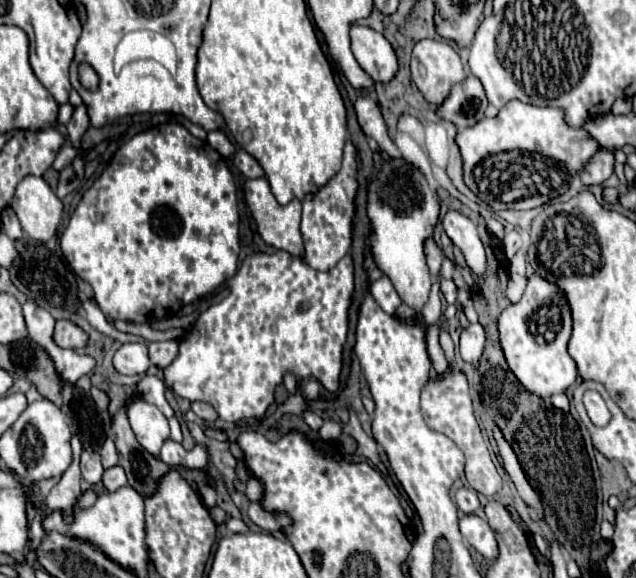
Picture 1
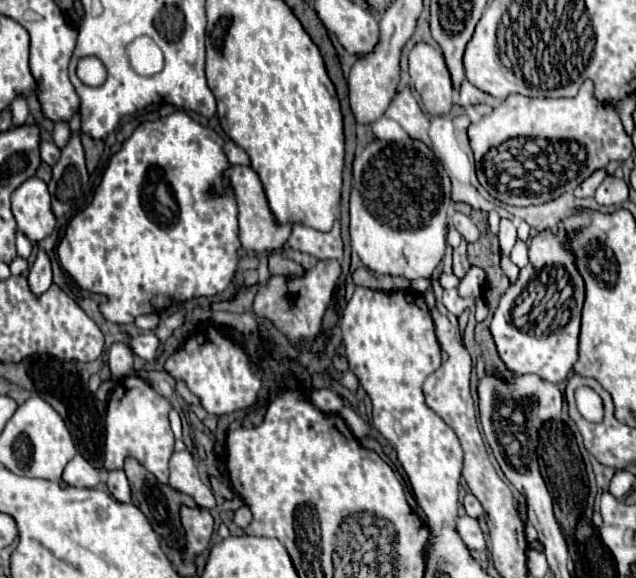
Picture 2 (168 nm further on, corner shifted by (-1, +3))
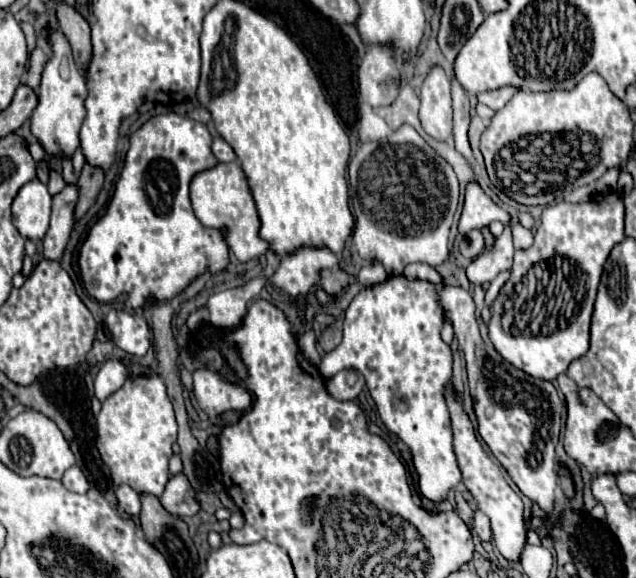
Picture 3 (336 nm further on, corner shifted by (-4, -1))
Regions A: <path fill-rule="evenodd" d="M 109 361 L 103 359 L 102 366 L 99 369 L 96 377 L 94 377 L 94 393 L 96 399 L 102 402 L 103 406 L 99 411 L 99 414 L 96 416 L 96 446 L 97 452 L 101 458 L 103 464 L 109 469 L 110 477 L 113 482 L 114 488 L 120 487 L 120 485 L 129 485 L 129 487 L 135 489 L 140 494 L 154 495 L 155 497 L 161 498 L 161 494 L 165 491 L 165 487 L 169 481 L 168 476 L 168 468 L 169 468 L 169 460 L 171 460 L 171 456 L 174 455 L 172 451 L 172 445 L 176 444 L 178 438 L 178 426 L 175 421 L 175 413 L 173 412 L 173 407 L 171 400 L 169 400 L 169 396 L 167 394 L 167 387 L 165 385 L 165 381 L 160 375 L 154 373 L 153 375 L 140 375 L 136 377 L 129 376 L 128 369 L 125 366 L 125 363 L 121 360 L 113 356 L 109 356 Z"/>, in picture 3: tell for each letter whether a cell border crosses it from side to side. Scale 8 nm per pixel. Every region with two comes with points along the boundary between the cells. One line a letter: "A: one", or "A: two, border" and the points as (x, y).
A: two, border (128, 375), (117, 390), (101, 401)

